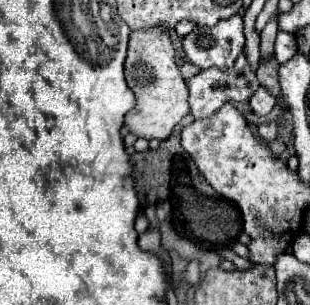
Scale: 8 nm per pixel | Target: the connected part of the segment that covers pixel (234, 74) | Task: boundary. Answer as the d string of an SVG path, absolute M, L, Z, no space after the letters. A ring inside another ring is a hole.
M244 54L236 60L234 68L228 70L228 72L222 72L218 68L208 68L208 70L202 70L198 72L196 76L192 76L188 80L188 104L190 104L190 114L194 116L194 120L198 118L206 118L206 116L212 116L224 102L246 102L250 100L250 96L258 90L258 80L256 80L256 74L250 70Z

